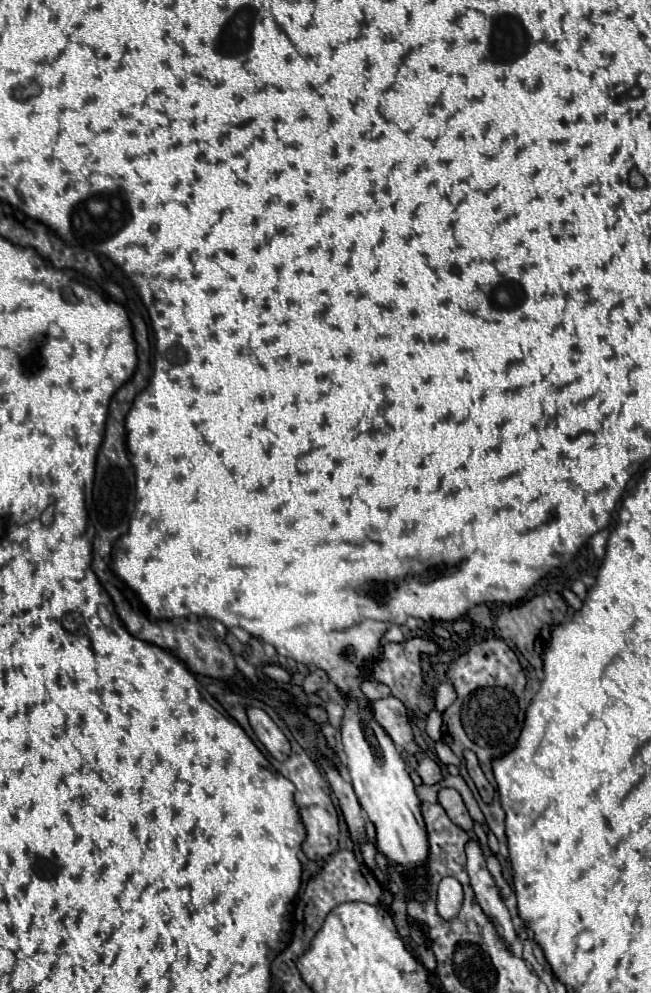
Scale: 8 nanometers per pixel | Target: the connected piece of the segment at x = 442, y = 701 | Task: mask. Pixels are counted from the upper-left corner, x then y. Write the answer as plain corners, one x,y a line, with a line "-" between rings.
450,681
440,683
436,689
436,709
438,711
448,709
448,705
452,705
454,699
456,699
456,691
452,689
452,683

